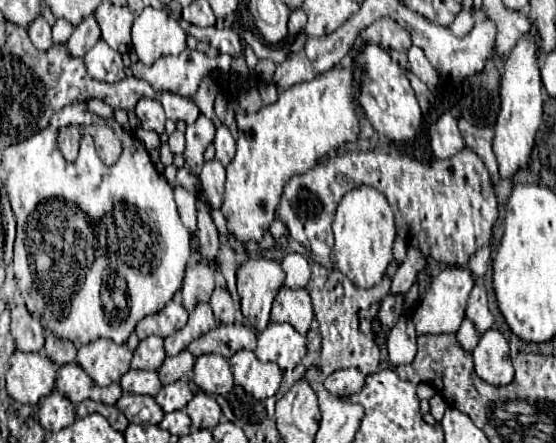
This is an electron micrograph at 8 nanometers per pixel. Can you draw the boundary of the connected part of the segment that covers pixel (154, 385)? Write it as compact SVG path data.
M131 369L121 377L121 387L123 387L123 393L155 397L161 389L161 381L159 381L157 371L135 371L135 369Z

